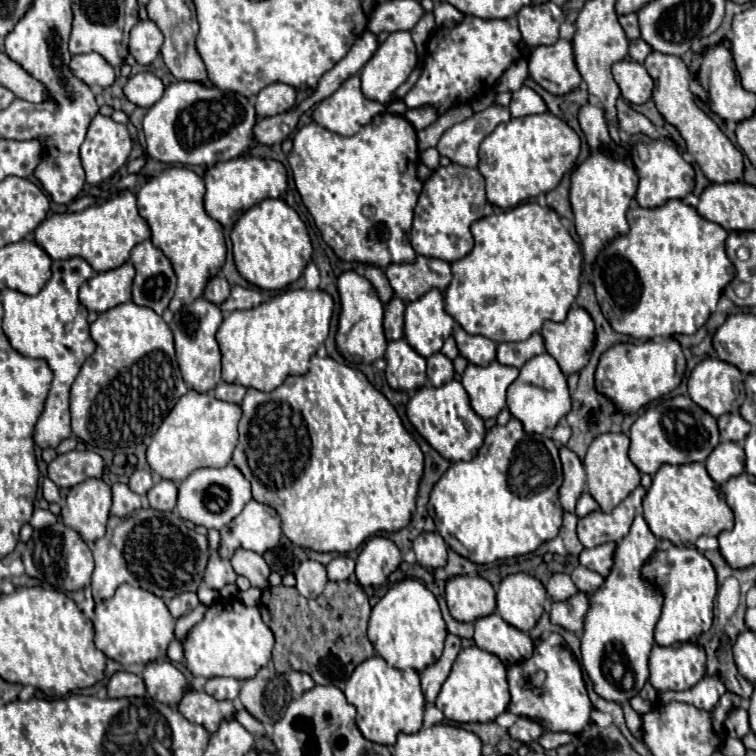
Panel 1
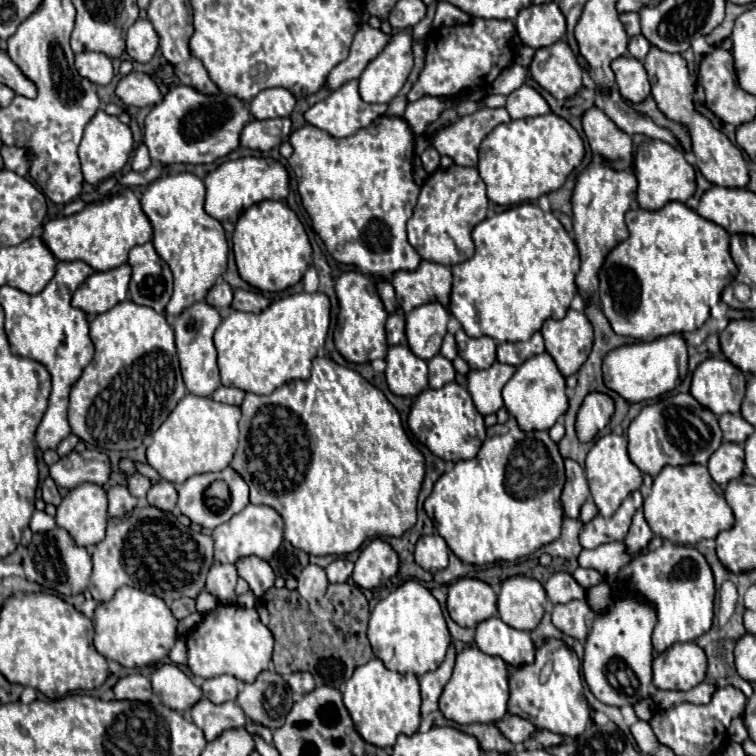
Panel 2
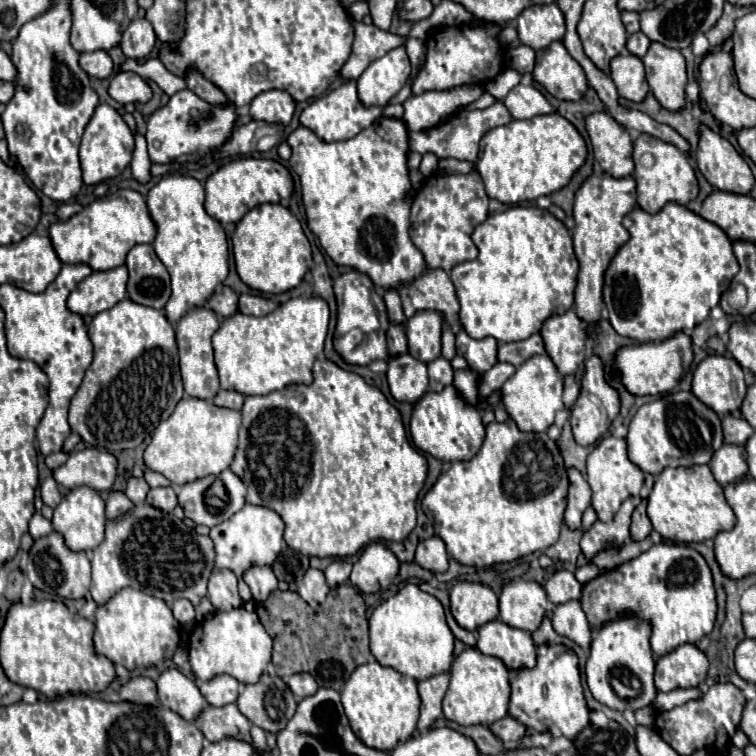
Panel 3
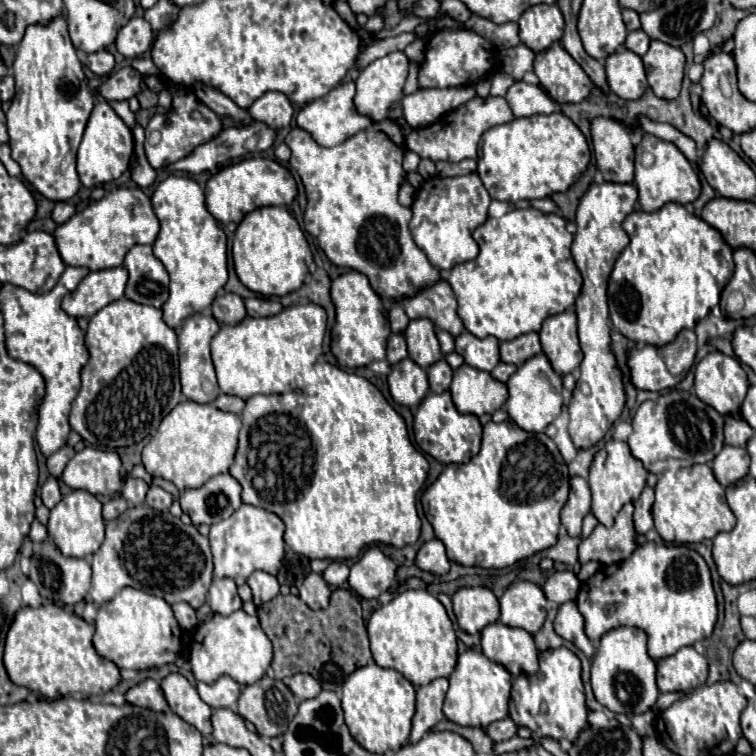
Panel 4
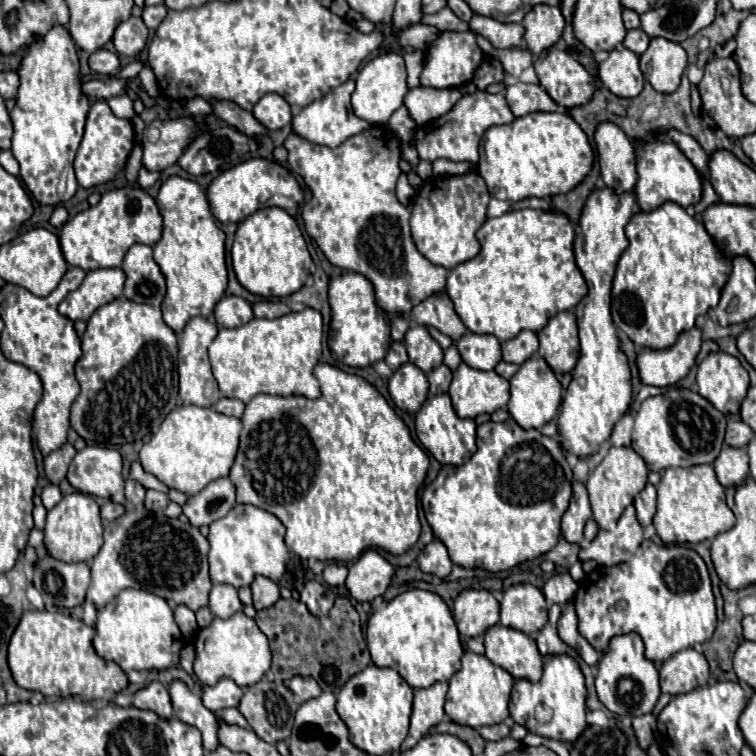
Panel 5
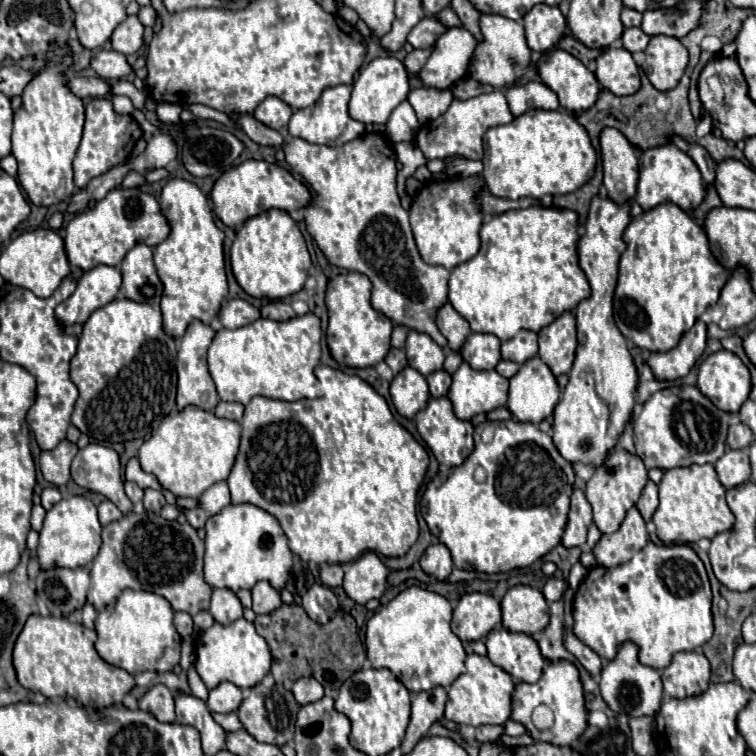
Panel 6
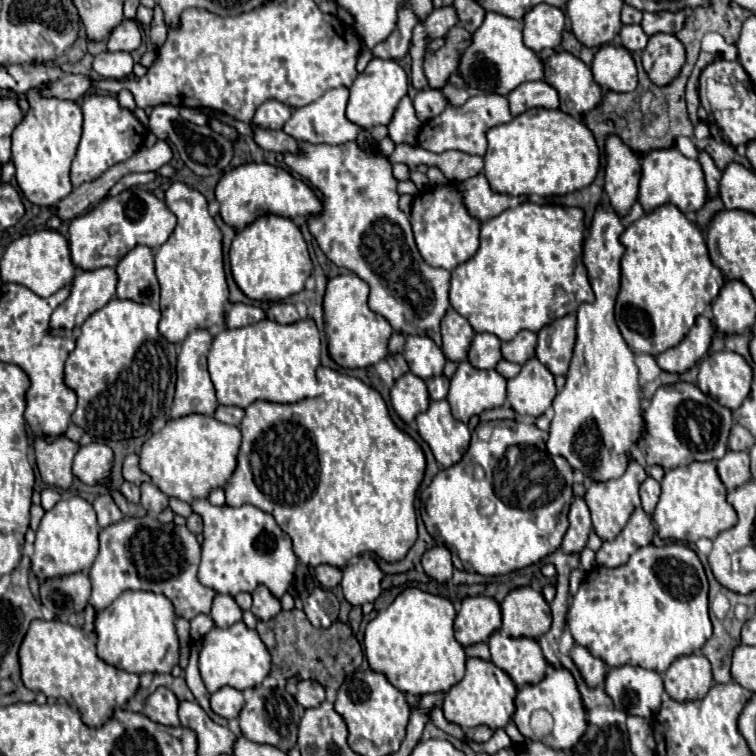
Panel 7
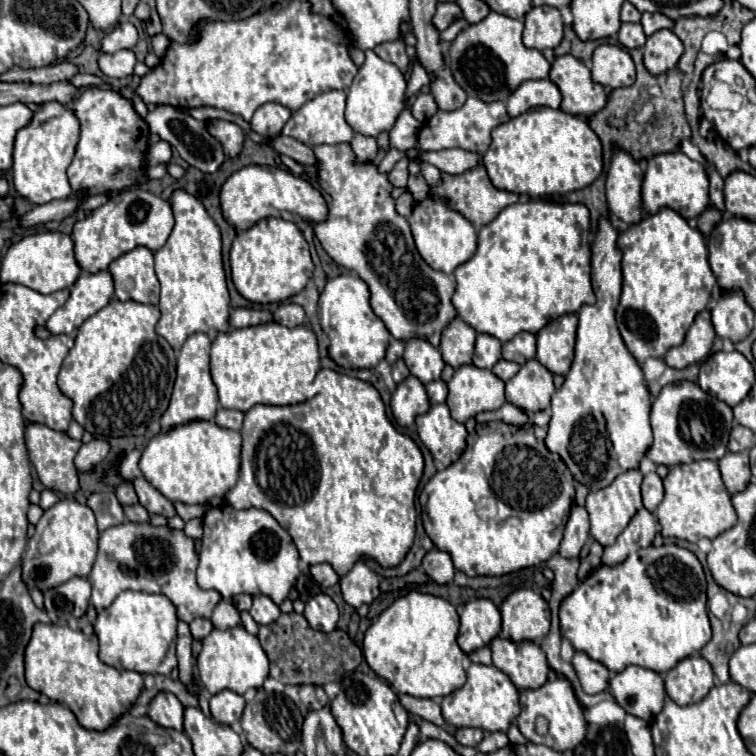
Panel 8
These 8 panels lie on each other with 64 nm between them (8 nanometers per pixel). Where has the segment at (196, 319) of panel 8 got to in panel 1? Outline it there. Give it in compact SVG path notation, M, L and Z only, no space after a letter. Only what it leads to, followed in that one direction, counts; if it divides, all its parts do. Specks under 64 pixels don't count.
M168 166L162 172L148 176L148 180L138 188L136 198L138 212L152 230L154 246L158 246L170 258L176 270L178 288L168 306L172 312L176 312L180 306L200 298L206 280L224 264L226 242L222 226L206 214L202 204L204 182L186 166Z

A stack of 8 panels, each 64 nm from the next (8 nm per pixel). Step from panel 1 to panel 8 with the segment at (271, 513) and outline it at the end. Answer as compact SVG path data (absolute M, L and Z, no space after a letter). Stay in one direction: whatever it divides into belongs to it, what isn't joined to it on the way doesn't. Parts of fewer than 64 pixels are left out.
M210 506L204 512L204 536L198 564L198 584L216 590L222 598L236 594L266 594L280 604L300 574L298 550L288 532L264 510Z

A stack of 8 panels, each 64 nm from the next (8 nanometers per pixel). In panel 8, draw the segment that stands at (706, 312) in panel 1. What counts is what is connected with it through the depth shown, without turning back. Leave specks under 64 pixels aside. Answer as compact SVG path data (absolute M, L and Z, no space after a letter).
M660 208L656 214L646 214L640 222L632 224L626 232L622 232L622 234L618 236L618 248L622 248L622 254L624 254L624 256L622 256L622 296L620 296L620 304L618 304L618 308L616 308L618 330L620 330L620 334L622 334L622 338L624 338L626 346L628 346L628 350L632 352L632 356L634 356L640 364L642 364L646 358L650 358L650 356L652 356L652 358L664 358L664 354L666 354L672 346L682 344L682 340L684 340L684 336L686 336L686 332L688 332L688 328L692 326L692 322L694 322L694 318L696 318L696 314L702 312L702 310L708 306L708 302L710 302L714 290L718 288L718 280L716 280L716 276L714 276L714 272L710 270L710 264L708 264L708 248L706 248L706 244L704 244L704 236L700 234L698 228L690 228L688 222L686 222L676 210L672 210L672 208Z

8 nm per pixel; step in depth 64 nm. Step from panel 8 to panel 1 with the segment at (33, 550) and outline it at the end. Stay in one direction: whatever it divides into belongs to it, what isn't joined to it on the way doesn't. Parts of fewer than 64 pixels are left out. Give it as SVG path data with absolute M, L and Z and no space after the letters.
M88 478L70 488L62 508L62 520L76 528L86 542L94 542L106 532L112 506L112 490L102 478Z

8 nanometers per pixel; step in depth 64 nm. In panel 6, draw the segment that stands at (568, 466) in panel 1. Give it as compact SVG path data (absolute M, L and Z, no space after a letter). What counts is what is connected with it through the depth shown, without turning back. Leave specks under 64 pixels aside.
M574 488L572 502L570 502L570 512L568 512L568 522L566 530L562 536L562 544L566 548L572 546L584 546L586 540L586 530L592 524L592 508L584 496L584 490Z

